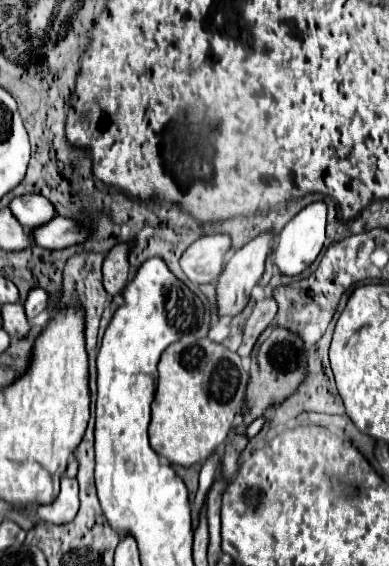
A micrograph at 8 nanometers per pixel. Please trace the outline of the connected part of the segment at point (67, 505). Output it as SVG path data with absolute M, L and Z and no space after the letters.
M62 477L62 489L56 501L52 505L44 505L36 509L42 521L54 523L54 525L72 521L76 517L76 511L78 511L78 481L68 477Z

